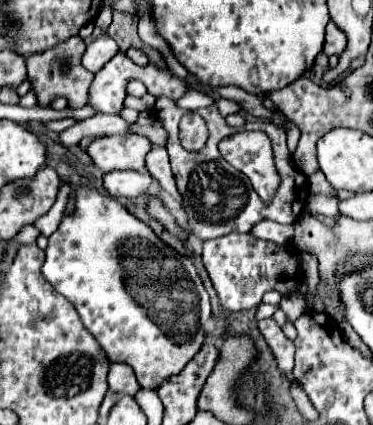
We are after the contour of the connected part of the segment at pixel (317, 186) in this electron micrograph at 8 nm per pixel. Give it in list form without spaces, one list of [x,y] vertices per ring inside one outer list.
[[[320,170],[309,176],[307,181],[310,193],[319,192],[328,197],[337,197],[336,190],[329,184]]]

